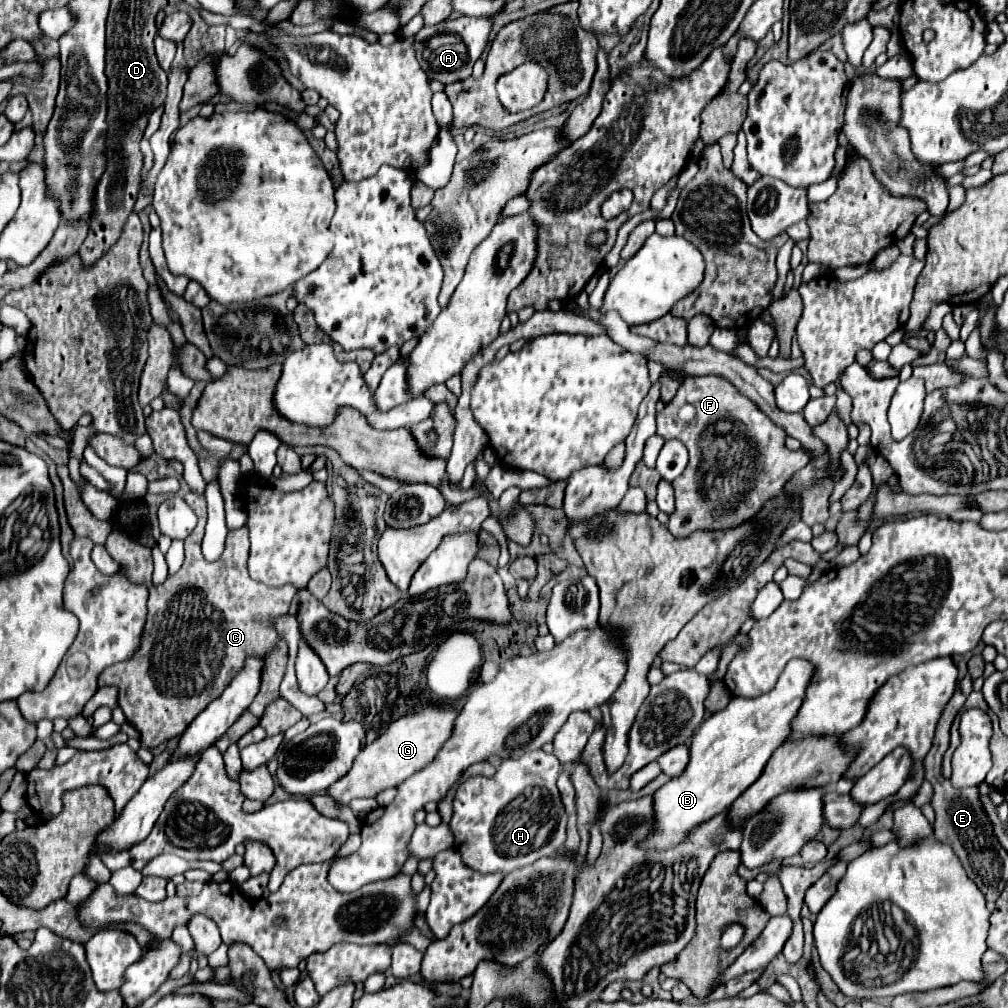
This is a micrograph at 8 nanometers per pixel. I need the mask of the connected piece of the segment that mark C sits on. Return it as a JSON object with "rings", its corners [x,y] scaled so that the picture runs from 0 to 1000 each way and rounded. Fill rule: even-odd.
{"rings":[[[186,490],[188,502],[193,506],[197,518],[184,534],[184,558],[180,565],[158,581],[150,577],[150,544],[134,538],[120,526],[112,526],[104,538],[108,552],[118,560],[120,571],[128,577],[148,583],[148,609],[140,631],[138,645],[124,657],[112,659],[98,669],[98,679],[118,683],[118,702],[138,728],[146,742],[170,734],[189,718],[189,714],[205,702],[205,698],[221,688],[227,677],[243,661],[243,655],[253,651],[265,655],[275,643],[277,631],[271,623],[261,619],[261,613],[283,609],[293,591],[291,581],[269,585],[249,575],[245,567],[247,534],[245,524],[229,526],[225,534],[225,548],[217,558],[203,558],[197,538],[205,516],[203,494]]]}

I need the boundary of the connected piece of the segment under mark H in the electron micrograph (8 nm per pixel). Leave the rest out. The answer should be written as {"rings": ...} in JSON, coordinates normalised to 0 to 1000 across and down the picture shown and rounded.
{"rings":[[[539,744],[499,754],[489,772],[469,770],[455,778],[449,796],[447,823],[459,855],[475,865],[507,865],[539,849],[555,845],[561,837],[563,808],[551,780],[557,756]]]}

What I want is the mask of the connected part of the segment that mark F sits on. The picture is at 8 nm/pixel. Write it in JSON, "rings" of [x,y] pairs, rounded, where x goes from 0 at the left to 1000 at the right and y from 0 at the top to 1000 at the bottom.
{"rings":[[[710,372],[681,374],[670,395],[652,409],[652,431],[660,437],[676,437],[684,446],[684,460],[680,468],[670,474],[670,508],[664,512],[662,524],[670,534],[682,534],[689,526],[725,526],[743,518],[757,500],[769,494],[779,478],[795,466],[803,452],[797,446],[785,448],[779,444],[779,427],[769,423],[749,399],[733,391],[733,387],[719,375]]]}

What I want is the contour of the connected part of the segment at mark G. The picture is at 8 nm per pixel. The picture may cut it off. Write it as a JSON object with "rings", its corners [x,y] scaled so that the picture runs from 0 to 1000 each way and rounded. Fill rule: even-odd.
{"rings":[[[428,700],[418,704],[416,708],[400,710],[388,716],[386,722],[372,736],[364,738],[356,746],[350,762],[338,774],[324,782],[324,788],[332,796],[346,800],[346,796],[352,792],[370,792],[384,782],[396,780],[406,770],[420,764],[432,752],[436,740],[439,740],[439,736],[447,730],[451,708],[453,706],[449,704],[449,700]]]}

